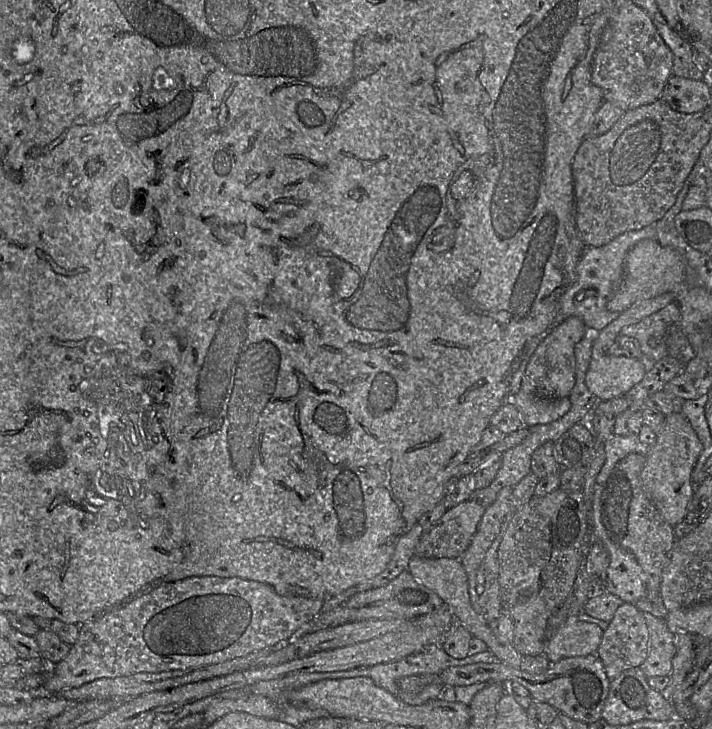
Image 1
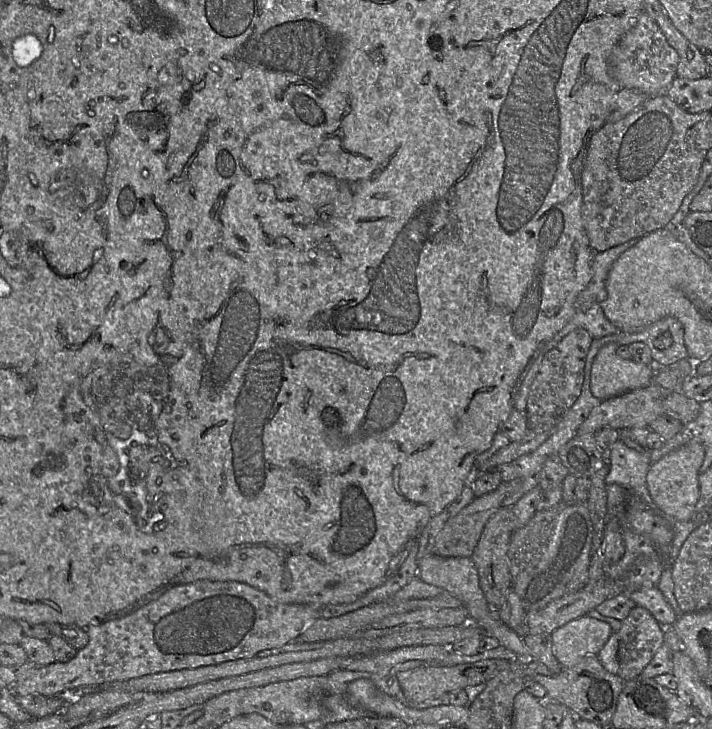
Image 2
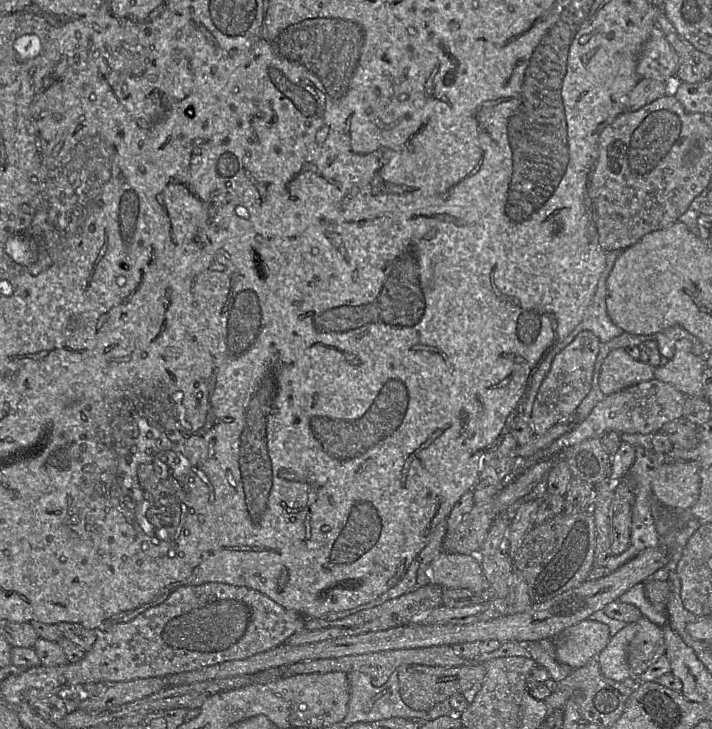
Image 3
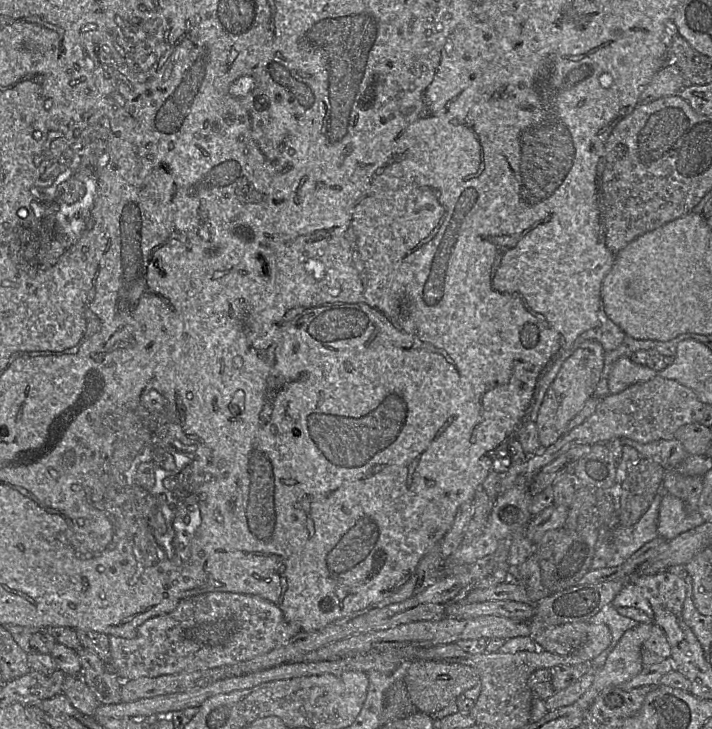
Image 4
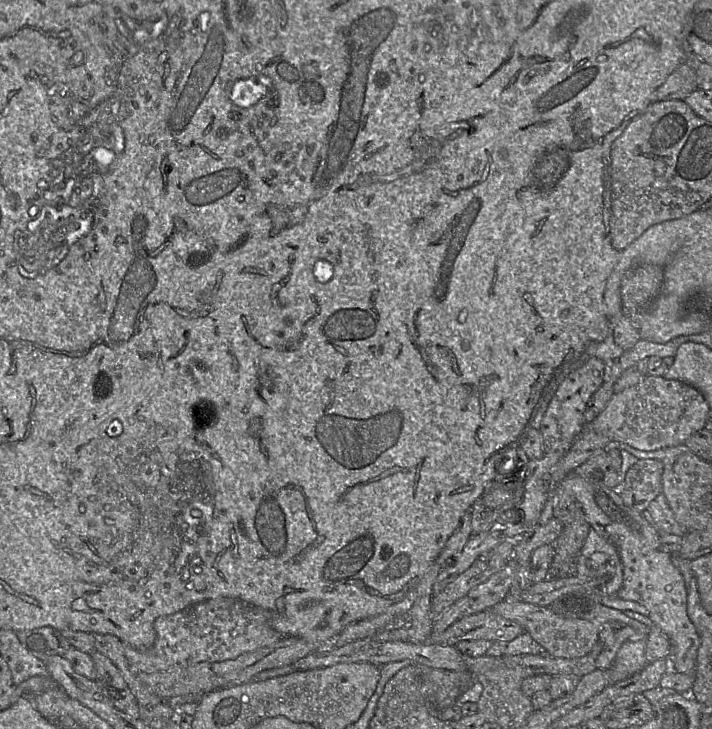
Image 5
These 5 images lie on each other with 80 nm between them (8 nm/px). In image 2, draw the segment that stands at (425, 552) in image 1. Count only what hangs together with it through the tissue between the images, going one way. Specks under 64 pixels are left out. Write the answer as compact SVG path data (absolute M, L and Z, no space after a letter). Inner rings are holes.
M516 478L500 483L493 492L480 497L464 507L456 516L449 517L442 530L437 534L432 554L442 557L471 557L481 537L483 529L489 520L503 506L503 501L522 487L522 479Z

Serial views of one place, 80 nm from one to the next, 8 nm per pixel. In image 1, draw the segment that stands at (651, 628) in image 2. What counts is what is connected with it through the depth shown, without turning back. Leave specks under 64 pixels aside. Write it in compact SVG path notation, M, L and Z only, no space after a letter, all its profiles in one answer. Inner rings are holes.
M624 602L615 612L605 630L597 656L602 661L610 682L622 672L640 667L647 659L651 648L651 637L644 613L633 603Z

